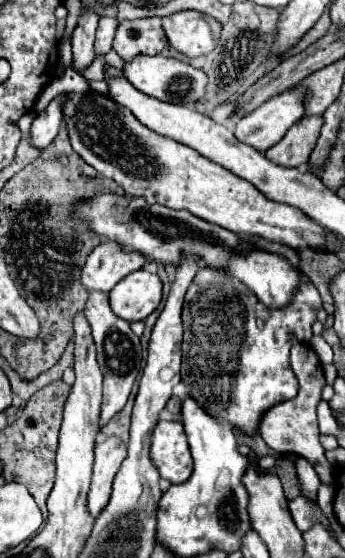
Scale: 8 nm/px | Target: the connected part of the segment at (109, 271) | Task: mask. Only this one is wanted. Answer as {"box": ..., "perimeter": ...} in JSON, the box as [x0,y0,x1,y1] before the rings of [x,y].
{"box":[82,239,148,293],"perimeter":[[[104,239],[104,241],[88,255],[86,265],[82,267],[82,281],[84,281],[84,285],[86,285],[88,291],[96,289],[96,291],[108,293],[120,279],[124,279],[124,275],[130,275],[132,271],[142,269],[142,265],[144,265],[146,261],[148,261],[148,259],[146,259],[144,255],[140,255],[138,251],[124,251],[116,241]]]}

